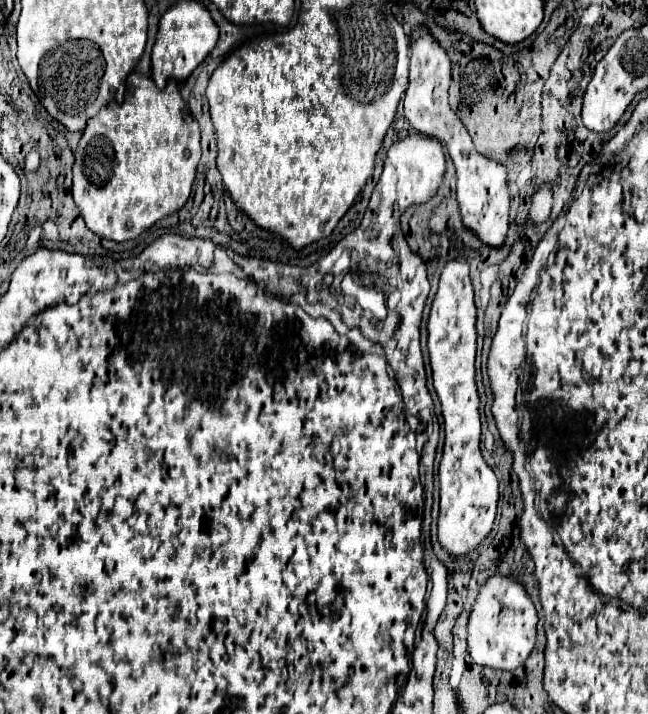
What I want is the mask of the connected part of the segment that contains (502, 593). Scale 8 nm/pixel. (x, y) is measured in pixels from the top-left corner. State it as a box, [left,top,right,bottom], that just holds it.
[467,574,537,670]

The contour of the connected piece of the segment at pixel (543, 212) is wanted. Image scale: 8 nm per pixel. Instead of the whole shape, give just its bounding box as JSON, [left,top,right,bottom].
[531,186,551,224]

